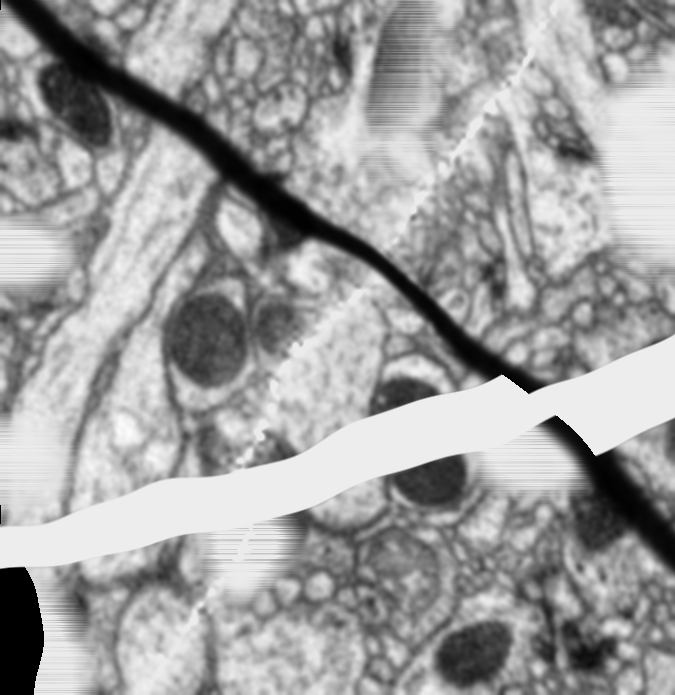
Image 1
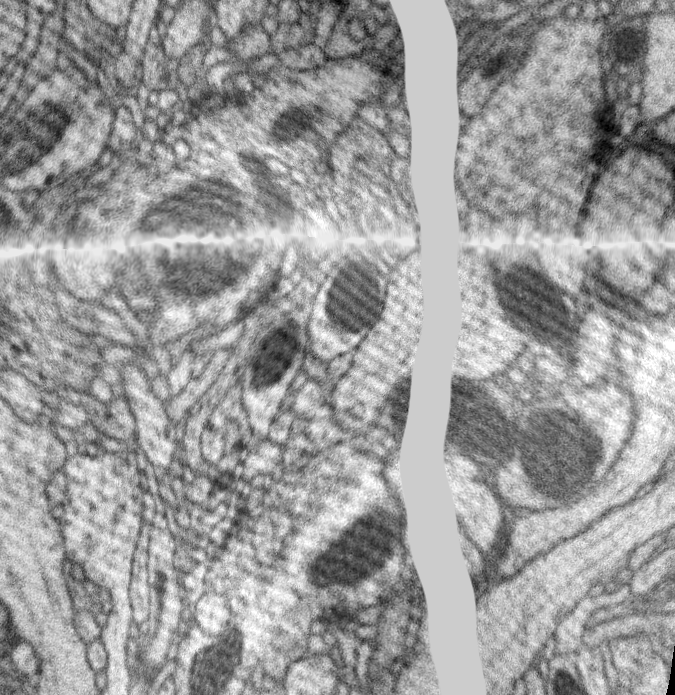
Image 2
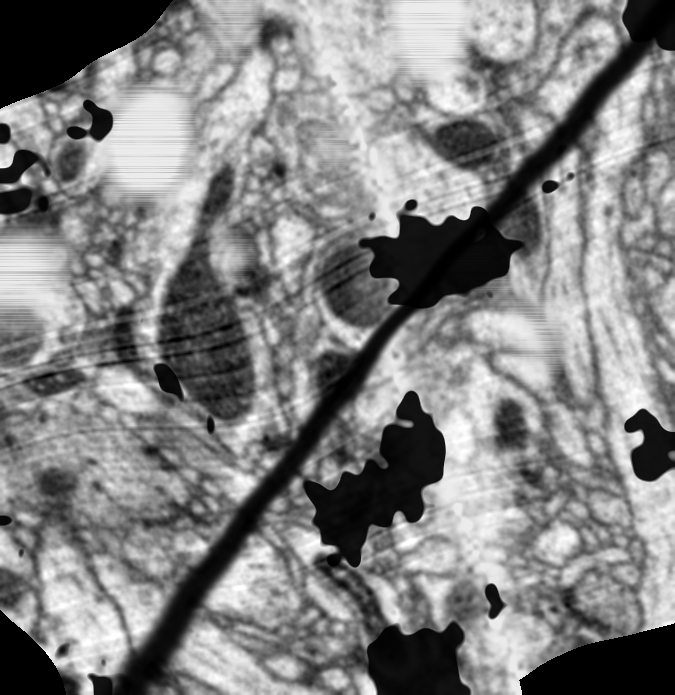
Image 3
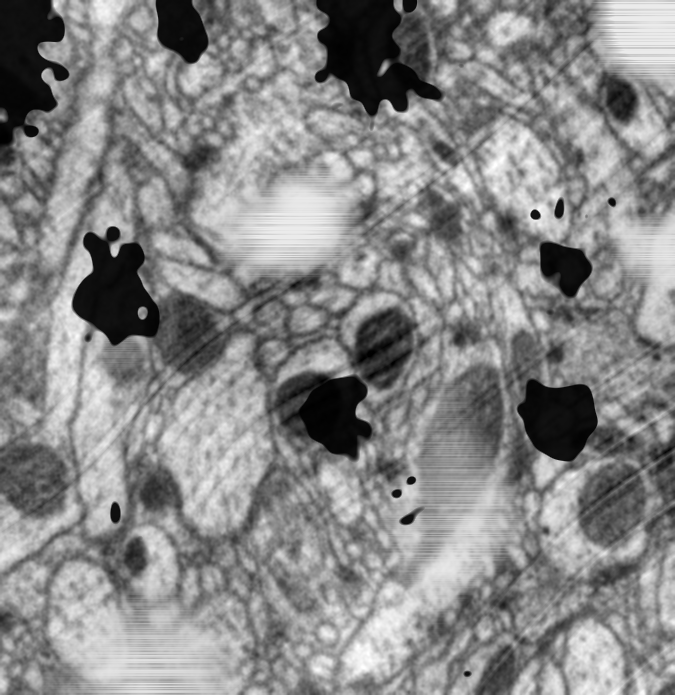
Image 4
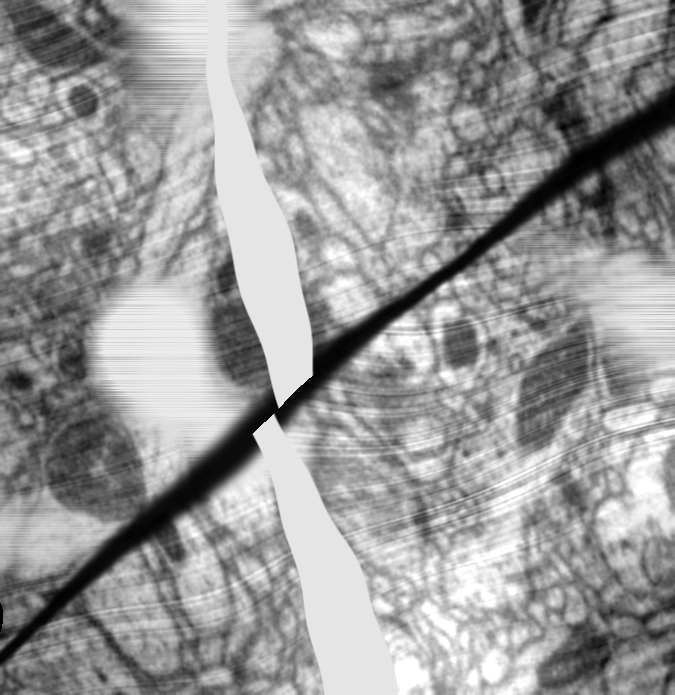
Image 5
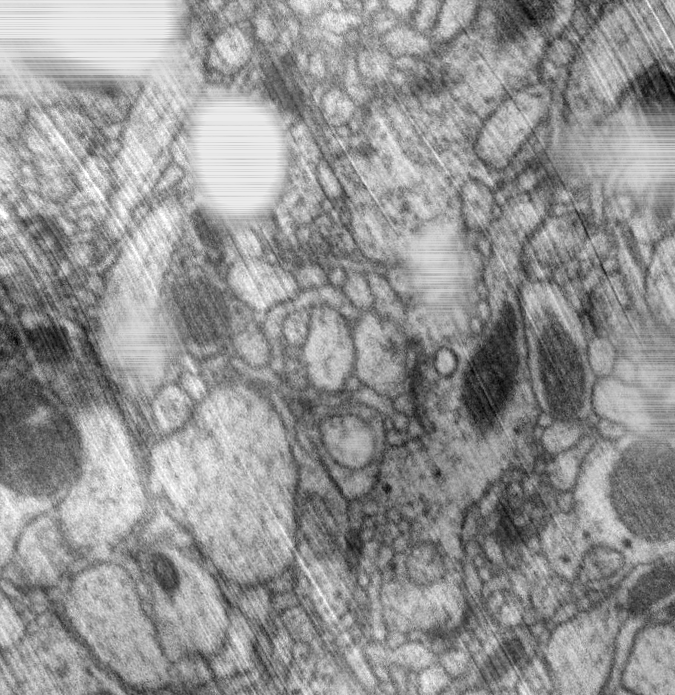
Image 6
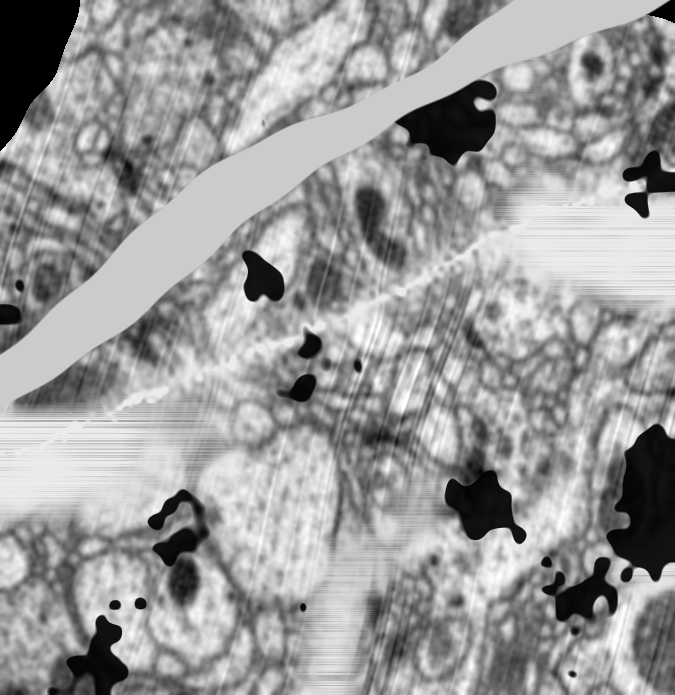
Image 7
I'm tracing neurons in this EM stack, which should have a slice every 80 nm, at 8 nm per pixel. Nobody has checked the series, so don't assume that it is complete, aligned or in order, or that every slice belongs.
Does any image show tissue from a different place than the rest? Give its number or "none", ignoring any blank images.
none

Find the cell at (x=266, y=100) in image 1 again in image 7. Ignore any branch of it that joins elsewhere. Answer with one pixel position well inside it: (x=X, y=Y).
(x=369, y=66)

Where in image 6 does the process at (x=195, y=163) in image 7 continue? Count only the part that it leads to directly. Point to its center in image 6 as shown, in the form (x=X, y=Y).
(x=96, y=178)

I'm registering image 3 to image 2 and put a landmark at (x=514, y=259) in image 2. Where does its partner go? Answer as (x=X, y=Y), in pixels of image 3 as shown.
(x=427, y=126)

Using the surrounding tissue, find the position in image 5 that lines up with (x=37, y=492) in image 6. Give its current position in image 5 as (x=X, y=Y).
(x=103, y=523)

